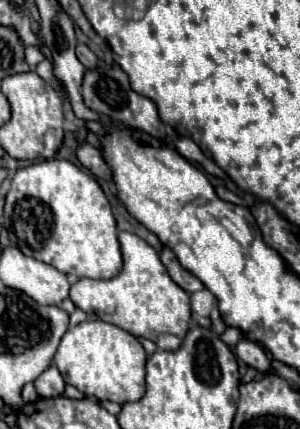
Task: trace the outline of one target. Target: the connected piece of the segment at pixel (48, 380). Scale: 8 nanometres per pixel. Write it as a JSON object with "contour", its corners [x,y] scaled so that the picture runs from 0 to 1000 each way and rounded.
{"contour":[[[167,851],[120,888],[113,902],[127,911],[133,925],[187,925],[213,916],[213,883],[200,874],[200,865],[187,860],[187,851]]]}

